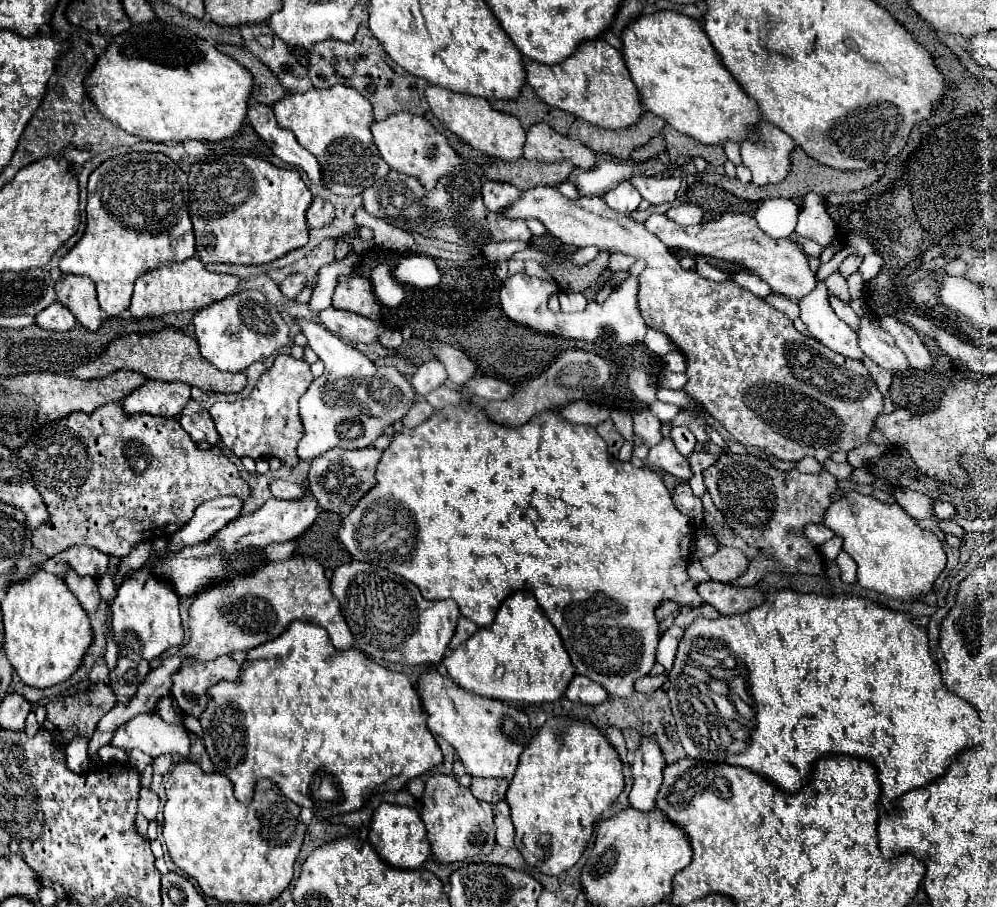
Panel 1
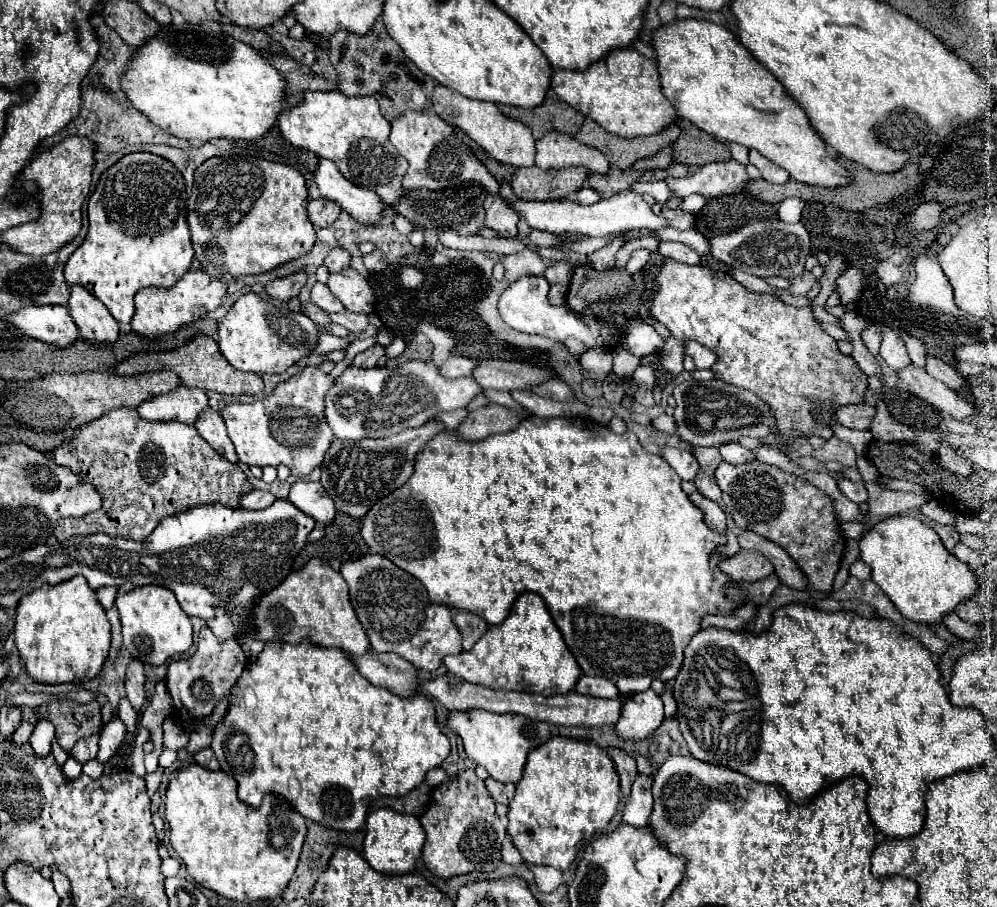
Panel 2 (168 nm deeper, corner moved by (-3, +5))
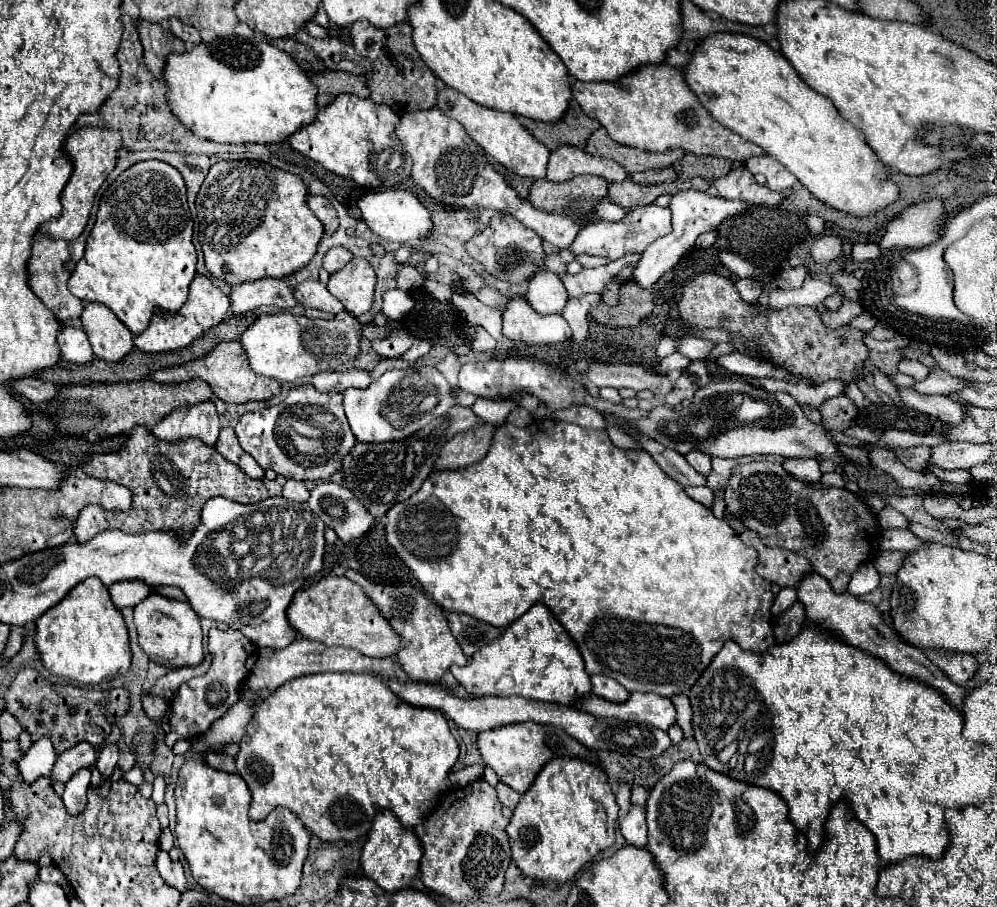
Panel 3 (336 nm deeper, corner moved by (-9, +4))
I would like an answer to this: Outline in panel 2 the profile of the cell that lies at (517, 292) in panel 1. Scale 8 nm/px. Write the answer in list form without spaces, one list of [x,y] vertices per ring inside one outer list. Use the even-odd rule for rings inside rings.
[[[520,277],[518,281],[510,283],[498,301],[498,311],[504,319],[504,323],[510,325],[512,329],[518,329],[524,333],[544,335],[544,337],[550,337],[550,339],[560,341],[560,343],[564,343],[568,337],[574,337],[574,339],[586,343],[588,347],[612,349],[618,345],[620,337],[610,323],[606,323],[600,317],[589,318],[582,313],[576,313],[576,311],[568,309],[566,305],[562,305],[562,307],[550,305],[548,291],[550,291],[550,285],[544,277]]]

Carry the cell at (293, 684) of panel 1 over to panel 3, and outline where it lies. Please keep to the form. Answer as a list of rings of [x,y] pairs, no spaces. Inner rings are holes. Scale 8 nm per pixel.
[[[316,674],[316,676],[306,676],[298,678],[294,682],[288,682],[282,686],[282,690],[276,690],[270,698],[264,698],[256,706],[256,714],[250,720],[250,726],[246,726],[246,738],[240,742],[240,752],[236,756],[236,766],[238,774],[248,782],[248,788],[252,792],[252,804],[250,804],[250,818],[252,820],[264,820],[274,808],[288,808],[292,810],[298,820],[320,840],[332,842],[332,840],[358,840],[366,836],[372,828],[374,816],[382,810],[390,810],[396,814],[402,826],[408,830],[422,824],[426,820],[442,799],[444,794],[452,791],[452,784],[448,780],[448,772],[458,760],[458,742],[450,734],[450,728],[446,724],[446,718],[438,710],[426,710],[426,708],[414,708],[406,702],[402,702],[396,694],[390,694],[378,678],[372,674]]]

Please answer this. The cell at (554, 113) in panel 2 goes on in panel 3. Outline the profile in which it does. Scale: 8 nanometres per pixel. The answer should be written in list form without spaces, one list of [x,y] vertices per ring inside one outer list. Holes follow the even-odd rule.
[[[572,100],[568,112],[562,120],[554,124],[544,124],[536,120],[528,120],[524,116],[516,116],[518,122],[542,144],[546,144],[548,150],[556,150],[558,146],[574,146],[584,148],[590,134],[600,126],[594,118],[586,116],[582,108]]]

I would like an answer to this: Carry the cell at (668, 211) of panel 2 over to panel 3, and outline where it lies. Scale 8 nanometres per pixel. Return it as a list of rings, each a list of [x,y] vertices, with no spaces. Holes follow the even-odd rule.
[[[648,204],[648,206],[638,206],[634,210],[628,212],[628,218],[624,218],[622,222],[604,222],[604,220],[596,220],[596,222],[588,222],[588,226],[582,226],[582,230],[578,232],[576,240],[570,246],[570,252],[574,254],[590,254],[590,256],[602,256],[602,258],[610,258],[616,260],[628,252],[642,252],[650,242],[670,234],[672,224],[670,224],[670,208],[660,208],[656,204]]]

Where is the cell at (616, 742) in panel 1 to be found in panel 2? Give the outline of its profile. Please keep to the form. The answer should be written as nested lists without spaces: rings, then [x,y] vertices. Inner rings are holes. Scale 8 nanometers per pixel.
[[[610,747],[608,755],[612,757],[612,761],[616,765],[616,771],[618,771],[618,777],[620,777],[620,787],[622,787],[622,795],[628,797],[632,781],[634,781],[636,773],[638,773],[636,771],[636,761],[634,761],[634,757],[628,751],[624,751],[620,747]]]

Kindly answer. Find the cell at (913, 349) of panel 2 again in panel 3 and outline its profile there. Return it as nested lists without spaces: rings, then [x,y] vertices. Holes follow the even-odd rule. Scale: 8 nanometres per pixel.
[[[934,368],[924,382],[914,384],[912,388],[922,392],[922,394],[952,394],[964,386],[966,386],[964,378],[956,378],[956,376],[950,376],[948,372],[944,372],[940,368]]]

